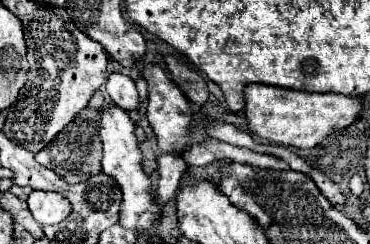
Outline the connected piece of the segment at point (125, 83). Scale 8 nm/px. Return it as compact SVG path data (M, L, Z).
M111 73L107 77L107 85L105 85L105 91L109 93L111 101L121 107L121 109L137 109L137 103L139 103L139 95L137 95L137 89L135 89L135 81L123 73Z

